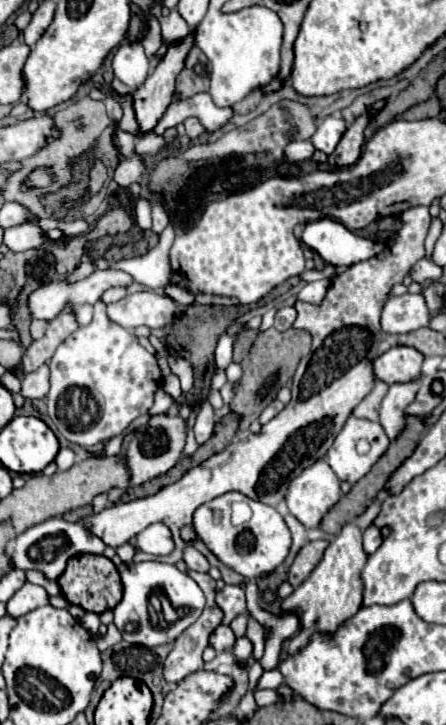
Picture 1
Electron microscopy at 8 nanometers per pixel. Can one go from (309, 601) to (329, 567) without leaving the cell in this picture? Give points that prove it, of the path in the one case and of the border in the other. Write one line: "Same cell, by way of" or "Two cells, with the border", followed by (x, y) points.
Same cell, by way of (320, 585)

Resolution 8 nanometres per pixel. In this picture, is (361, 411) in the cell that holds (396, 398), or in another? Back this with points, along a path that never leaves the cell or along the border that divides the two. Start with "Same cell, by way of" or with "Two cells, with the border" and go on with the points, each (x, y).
Two cells, with the border (379, 422), (381, 403), (382, 400), (386, 397), (386, 394), (388, 393), (389, 385)

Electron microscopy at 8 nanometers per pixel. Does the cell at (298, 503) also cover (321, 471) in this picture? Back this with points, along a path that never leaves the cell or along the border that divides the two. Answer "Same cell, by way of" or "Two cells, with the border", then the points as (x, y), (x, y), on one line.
Same cell, by way of (309, 487)

